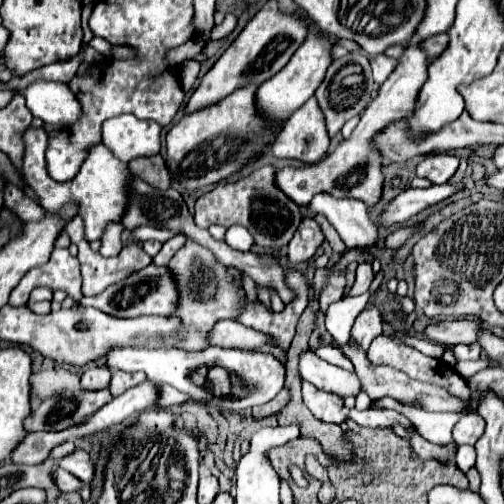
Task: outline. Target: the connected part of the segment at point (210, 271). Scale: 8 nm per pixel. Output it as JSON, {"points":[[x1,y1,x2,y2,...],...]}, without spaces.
{"points":[[186,239,186,243,170,259,168,267,178,291,178,309,172,313,172,317,178,317,182,321,184,331,182,339,174,347,186,351,204,351,206,347,210,347,208,335,212,327,222,319,236,321,238,315,244,311,244,293,234,285,228,267,222,265,210,249,194,243,192,239]]}

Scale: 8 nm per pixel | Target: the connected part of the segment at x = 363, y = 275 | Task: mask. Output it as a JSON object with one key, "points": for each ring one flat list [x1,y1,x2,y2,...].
{"points":[[358,265,358,271,356,271,356,281,354,285,350,287,348,295,354,297,354,295,362,295,370,289,370,283,372,283,372,267,370,265]]}

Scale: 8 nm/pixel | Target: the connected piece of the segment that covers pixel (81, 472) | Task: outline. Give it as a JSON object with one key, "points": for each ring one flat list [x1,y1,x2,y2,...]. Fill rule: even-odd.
{"points":[[80,449,72,451,70,455,66,455,58,461,58,467,70,471,74,477,78,477,84,483,90,483,94,479,94,465,88,459,86,451,80,451]]}

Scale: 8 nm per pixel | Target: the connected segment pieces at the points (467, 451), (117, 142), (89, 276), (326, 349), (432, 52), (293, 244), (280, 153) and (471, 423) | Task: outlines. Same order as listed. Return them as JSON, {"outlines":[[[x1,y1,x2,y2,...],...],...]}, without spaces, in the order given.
{"outlines":[[[458,447,458,453,456,453,456,465,462,467,462,471,466,473,468,469,474,467,474,461,476,461,476,451,474,447]],[[120,115,102,125,102,139,114,157,128,163,136,157,158,155,160,131,162,127,154,121,140,121,134,115]],[[74,217,74,221,70,221,70,223,66,225,66,233,70,235,72,243,78,245,78,259,80,259,80,269,82,269,82,295,98,295,98,293,102,293,106,287,110,287,110,285,114,285,114,283,118,283,118,281,130,277,132,273,136,273,136,271,140,271,140,269,144,269,146,265,152,263,152,259,142,251,142,247,140,247,138,243,126,245,126,247,120,251,120,255,110,257,110,259,102,257,100,253,94,253,94,251,90,249,88,241,84,241,84,221,82,221,80,217]],[[322,345,313,352,323,360,326,360,330,364,345,368,350,372,354,372,354,366,351,361,345,357,339,349,331,346]],[[436,35,434,39,428,39,428,43,422,45,422,49,426,51,426,55,430,59,436,59,438,55,442,55,442,51,448,47,448,35]],[[304,219,296,229,292,241,288,243,288,259,292,263,309,262,314,257,318,247,324,243,324,233,314,219]],[[312,97,286,121,272,147,272,155,276,159,318,163,326,155,328,143,322,111,318,111,318,103]],[[466,413,460,417,460,423,452,429,452,439,458,445,474,445,482,437,482,417,478,413]]]}

